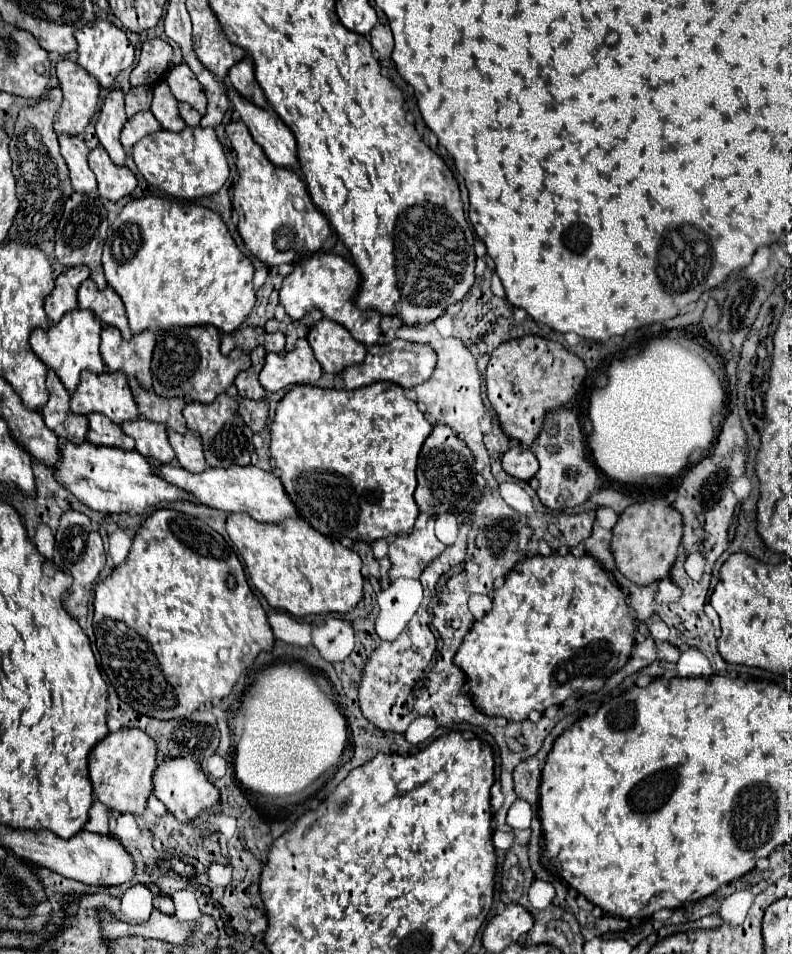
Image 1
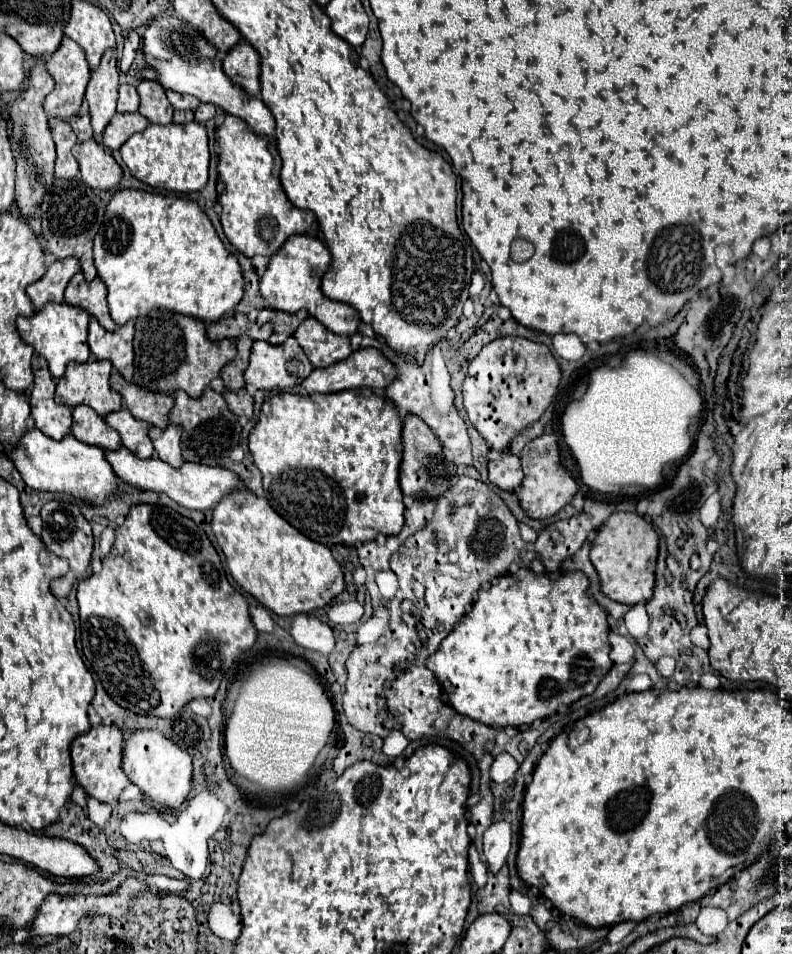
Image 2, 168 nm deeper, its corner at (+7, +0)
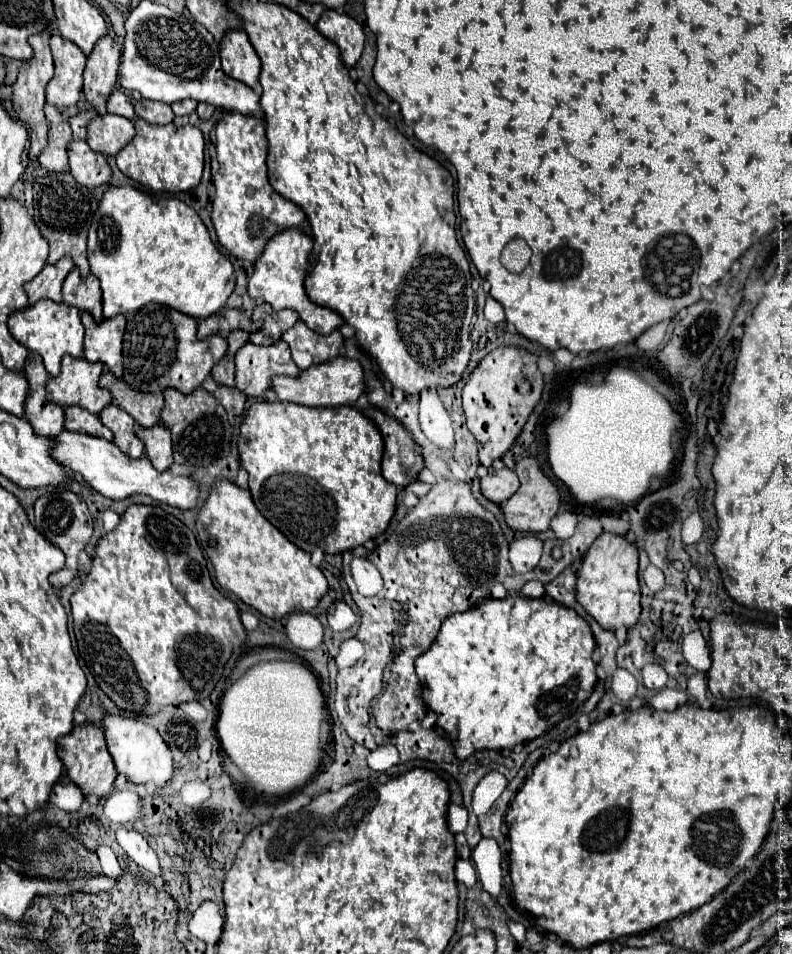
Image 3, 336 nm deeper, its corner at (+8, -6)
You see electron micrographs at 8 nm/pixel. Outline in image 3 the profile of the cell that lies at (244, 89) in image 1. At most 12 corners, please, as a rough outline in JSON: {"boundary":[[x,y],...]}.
{"boundary":[[243,30],[221,42],[223,72],[255,86],[261,62]]}

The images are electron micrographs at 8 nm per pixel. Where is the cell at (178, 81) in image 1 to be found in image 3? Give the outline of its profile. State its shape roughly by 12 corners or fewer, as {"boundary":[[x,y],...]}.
{"boundary":[[193,100],[173,102],[173,114],[185,116],[195,112],[197,102]]}

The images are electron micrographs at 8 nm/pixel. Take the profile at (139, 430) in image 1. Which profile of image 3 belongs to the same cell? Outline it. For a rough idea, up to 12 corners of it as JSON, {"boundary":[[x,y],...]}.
{"boundary":[[111,404],[99,418],[113,442],[131,458],[145,454],[135,436],[135,420]]}

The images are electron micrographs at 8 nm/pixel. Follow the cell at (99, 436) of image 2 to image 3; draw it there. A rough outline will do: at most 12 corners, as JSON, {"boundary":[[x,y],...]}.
{"boundary":[[65,408],[65,430],[113,440],[99,416]]}

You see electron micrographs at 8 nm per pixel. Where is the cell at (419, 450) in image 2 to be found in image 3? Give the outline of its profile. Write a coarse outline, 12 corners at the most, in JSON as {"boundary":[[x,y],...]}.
{"boundary":[[379,408],[383,476],[399,490],[419,480],[423,456],[411,432]]}

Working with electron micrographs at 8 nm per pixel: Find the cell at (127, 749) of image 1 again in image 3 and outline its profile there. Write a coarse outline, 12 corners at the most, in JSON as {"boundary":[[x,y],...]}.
{"boundary":[[97,724],[59,740],[59,758],[85,796],[105,798],[117,770]]}

